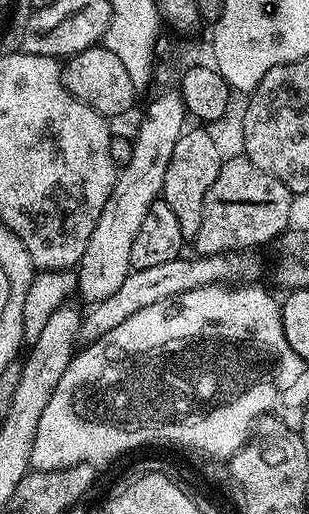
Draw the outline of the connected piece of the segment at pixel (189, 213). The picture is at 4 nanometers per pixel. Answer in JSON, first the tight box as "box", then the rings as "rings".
{"box":[160,129,224,240],"rings":[[[183,129],[180,140],[176,140],[176,148],[172,148],[172,160],[168,164],[168,172],[164,172],[164,184],[160,195],[161,201],[172,208],[176,220],[180,223],[183,239],[193,240],[196,232],[200,232],[200,220],[204,216],[204,196],[208,196],[208,188],[212,188],[212,180],[220,172],[224,161],[224,153],[218,142],[209,134],[209,129]]]}

